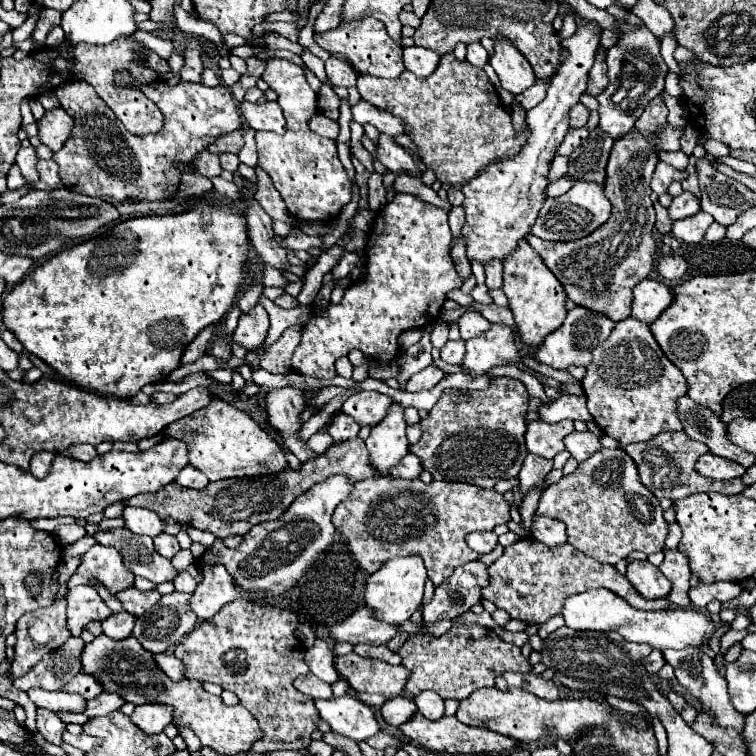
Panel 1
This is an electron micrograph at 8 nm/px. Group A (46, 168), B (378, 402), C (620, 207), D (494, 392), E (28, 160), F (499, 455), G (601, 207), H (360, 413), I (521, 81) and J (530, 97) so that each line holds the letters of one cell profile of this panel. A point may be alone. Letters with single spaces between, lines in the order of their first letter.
A
B H
C
D F
E
G
I
J

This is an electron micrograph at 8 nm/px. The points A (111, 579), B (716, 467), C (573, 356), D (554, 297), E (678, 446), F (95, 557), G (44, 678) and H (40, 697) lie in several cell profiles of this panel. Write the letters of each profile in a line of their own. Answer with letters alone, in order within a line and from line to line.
A F
B
C
D
E
G
H

